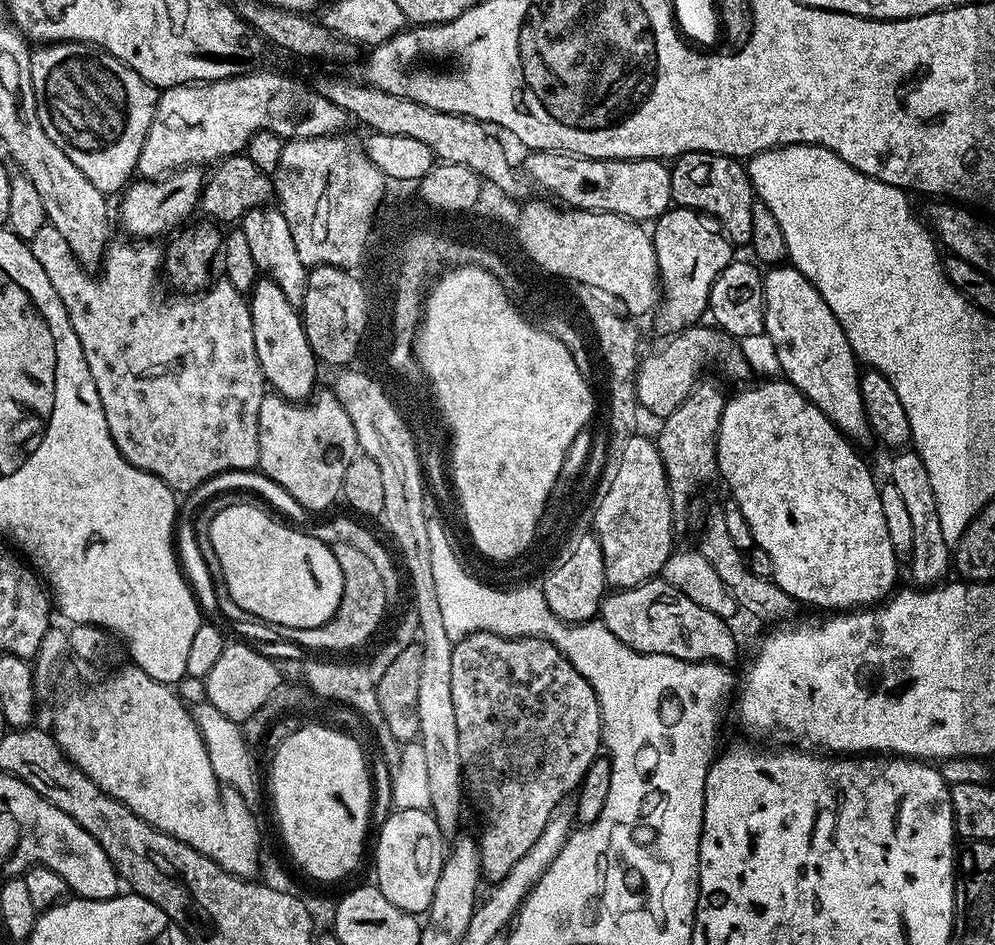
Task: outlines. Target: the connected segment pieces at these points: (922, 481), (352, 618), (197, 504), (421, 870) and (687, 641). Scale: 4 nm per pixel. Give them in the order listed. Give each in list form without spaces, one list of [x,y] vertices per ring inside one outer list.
[[[902,450],[895,453],[890,464],[889,483],[897,487],[905,502],[905,509],[909,513],[913,525],[913,545],[908,557],[910,563],[911,583],[915,587],[935,587],[937,582],[943,581],[952,566],[952,548],[943,537],[942,526],[939,525],[937,499],[934,498],[934,488],[930,483],[930,476],[925,463],[914,450]]]
[[[333,544],[331,550],[334,558],[338,558],[338,570],[342,570],[342,602],[336,616],[330,618],[327,625],[317,628],[280,628],[278,632],[281,641],[297,644],[303,650],[313,648],[316,654],[336,654],[332,652],[348,652],[351,648],[362,647],[379,630],[390,603],[386,586],[382,586],[382,577],[370,558],[353,546]]]
[[[256,470],[223,472],[220,475],[214,475],[196,487],[194,491],[190,492],[181,501],[178,508],[176,531],[177,559],[180,562],[181,572],[184,574],[185,580],[191,585],[192,591],[196,595],[196,601],[200,605],[201,613],[206,616],[208,616],[208,614],[215,615],[217,613],[217,599],[214,598],[214,588],[210,581],[209,571],[202,559],[201,552],[197,550],[197,540],[194,536],[194,517],[197,513],[197,509],[209,502],[212,497],[218,495],[218,493],[232,490],[246,491],[255,494],[265,503],[267,501],[274,508],[272,509],[273,511],[276,511],[279,515],[284,514],[286,516],[284,518],[288,519],[291,523],[302,524],[302,521],[308,518],[307,509],[302,507],[296,498],[290,495],[288,491],[283,490],[282,487],[278,486],[278,484],[267,475]]]
[[[392,810],[389,816],[385,818],[384,825],[380,828],[380,837],[376,840],[376,880],[375,887],[382,890],[382,894],[386,894],[386,898],[390,898],[390,902],[394,902],[394,906],[398,906],[398,910],[406,910],[413,914],[427,913],[428,907],[432,904],[434,898],[434,890],[438,886],[438,878],[444,869],[444,861],[446,859],[446,838],[440,833],[438,822],[432,817],[431,811],[428,810]]]
[[[663,578],[647,580],[633,588],[612,590],[600,602],[598,619],[627,648],[646,654],[666,654],[679,660],[715,660],[718,664],[731,665],[736,656],[736,640],[732,637],[729,621],[723,620],[718,614],[710,614],[710,610],[702,610],[698,602],[690,602],[686,594],[674,590]]]

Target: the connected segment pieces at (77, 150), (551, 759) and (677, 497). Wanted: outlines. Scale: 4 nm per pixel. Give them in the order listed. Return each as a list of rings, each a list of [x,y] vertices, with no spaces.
[[[65,40],[62,44],[41,43],[32,54],[30,78],[36,95],[38,118],[42,122],[42,130],[46,130],[47,136],[50,137],[50,142],[54,142],[54,146],[58,146],[58,150],[62,150],[62,154],[66,154],[66,158],[70,158],[70,162],[74,162],[74,166],[78,166],[78,170],[82,170],[82,174],[86,174],[86,178],[90,178],[90,182],[94,182],[94,186],[98,186],[100,192],[111,194],[111,192],[119,193],[127,189],[130,181],[136,176],[138,154],[142,154],[142,142],[146,142],[150,122],[156,113],[157,89],[144,81],[134,70],[130,70],[130,66],[126,66],[121,60],[105,52],[103,48],[97,48],[95,44],[79,44],[77,40]]]
[[[476,632],[455,641],[450,658],[450,695],[454,697],[454,722],[458,722],[458,754],[464,767],[464,783],[467,791],[480,803],[480,816],[484,825],[478,835],[478,851],[480,854],[480,871],[483,879],[495,882],[506,878],[510,869],[522,859],[522,854],[538,842],[538,837],[550,822],[550,814],[554,814],[561,807],[564,799],[571,797],[579,789],[584,780],[586,770],[601,755],[602,737],[600,735],[600,703],[586,678],[578,674],[578,670],[562,653],[545,640],[543,636],[499,636],[493,632]]]
[[[701,378],[697,380],[695,386],[690,390],[690,394],[685,398],[684,403],[674,410],[674,414],[663,417],[660,433],[654,436],[656,449],[660,452],[662,466],[668,475],[668,492],[672,496],[673,513],[680,514],[688,508],[688,503],[696,496],[696,491],[703,484],[708,484],[712,479],[717,479],[718,469],[716,467],[716,435],[720,425],[720,415],[726,403],[725,393],[720,393],[720,388],[712,380]]]

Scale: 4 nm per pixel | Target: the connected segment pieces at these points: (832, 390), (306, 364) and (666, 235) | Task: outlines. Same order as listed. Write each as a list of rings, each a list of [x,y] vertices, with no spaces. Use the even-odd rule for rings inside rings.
[[[772,266],[763,273],[764,277],[764,331],[763,335],[768,336],[772,343],[772,348],[776,351],[776,360],[780,363],[783,379],[803,394],[806,399],[830,422],[839,432],[843,432],[849,441],[869,439],[868,419],[866,410],[862,406],[862,396],[860,394],[860,374],[858,361],[855,354],[852,353],[850,342],[830,306],[818,294],[818,290],[811,284],[801,272],[791,266]]]
[[[271,282],[255,284],[250,293],[250,307],[254,322],[254,350],[258,350],[258,362],[262,366],[262,374],[265,381],[270,385],[271,391],[275,395],[286,397],[288,400],[307,401],[317,387],[315,384],[318,361],[310,342],[306,338],[301,309],[292,305],[290,298],[286,298],[286,294],[282,294],[278,285]]]
[[[671,207],[667,212],[655,221],[652,230],[652,240],[657,256],[657,266],[659,274],[659,283],[662,291],[662,297],[657,307],[656,328],[663,334],[675,334],[685,330],[685,328],[695,325],[702,314],[707,313],[710,290],[713,288],[713,282],[717,275],[731,264],[734,259],[734,246],[723,233],[715,229],[704,231],[705,221],[703,217],[693,211],[691,208]]]

